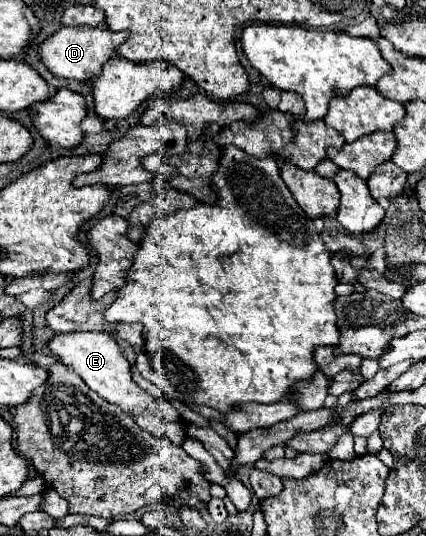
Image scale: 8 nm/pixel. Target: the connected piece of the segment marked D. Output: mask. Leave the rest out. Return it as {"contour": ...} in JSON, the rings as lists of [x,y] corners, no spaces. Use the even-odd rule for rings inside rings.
{"contour":[[[61,27],[51,37],[47,37],[43,43],[39,43],[39,57],[43,65],[57,77],[65,79],[77,79],[83,83],[91,83],[93,77],[101,73],[103,63],[107,63],[115,49],[127,39],[129,35],[125,31],[109,31],[103,27]]]}

